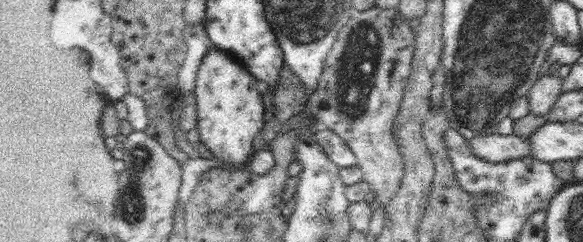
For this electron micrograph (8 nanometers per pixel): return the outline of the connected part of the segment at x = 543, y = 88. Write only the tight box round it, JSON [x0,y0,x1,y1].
[528,74,562,115]

